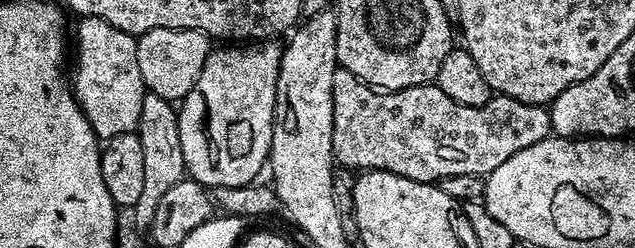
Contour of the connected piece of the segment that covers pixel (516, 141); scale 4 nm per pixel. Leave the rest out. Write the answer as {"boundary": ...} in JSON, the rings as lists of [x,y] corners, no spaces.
{"boundary":[[[341,67],[334,72],[334,78],[332,79],[332,119],[334,120],[332,123],[334,160],[341,168],[343,165],[346,169],[354,169],[353,171],[379,169],[380,171],[395,173],[404,179],[429,181],[431,183],[440,183],[443,179],[452,175],[476,175],[477,177],[485,178],[486,174],[496,171],[496,167],[500,167],[500,163],[505,163],[507,159],[512,159],[512,155],[516,151],[524,151],[524,147],[532,147],[532,143],[540,143],[546,137],[551,136],[552,133],[550,111],[544,105],[529,105],[528,103],[520,103],[511,97],[494,95],[491,96],[488,103],[484,103],[484,107],[464,107],[464,103],[456,103],[453,99],[448,99],[448,95],[444,95],[444,91],[440,91],[440,87],[436,83],[413,85],[407,89],[395,89],[393,91],[379,91]]]}

